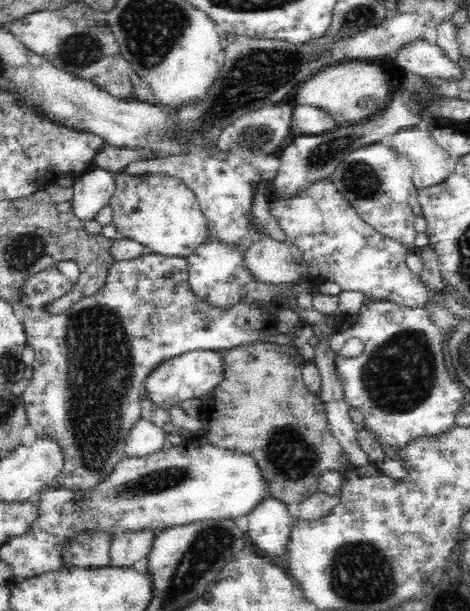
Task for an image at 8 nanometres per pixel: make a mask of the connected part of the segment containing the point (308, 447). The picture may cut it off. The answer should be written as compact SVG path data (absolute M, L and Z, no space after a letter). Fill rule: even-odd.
M250 344L224 351L224 355L226 378L213 394L203 399L198 416L203 425L200 433L223 448L252 454L272 481L271 496L293 509L319 491L318 480L323 470L342 467L344 462L344 449L332 430L327 403L306 385L304 368L308 362L296 346Z

